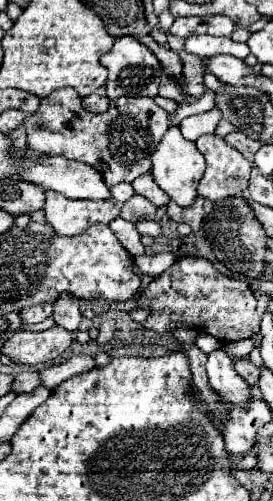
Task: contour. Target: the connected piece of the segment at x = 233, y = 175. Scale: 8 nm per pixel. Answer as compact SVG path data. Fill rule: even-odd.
M217 134L201 136L197 140L197 148L207 162L197 194L213 202L229 196L245 196L251 174L249 160Z

